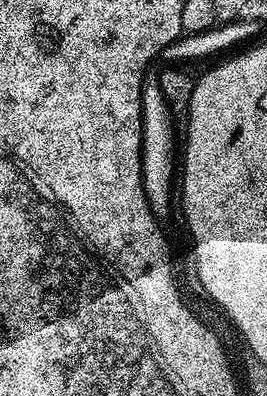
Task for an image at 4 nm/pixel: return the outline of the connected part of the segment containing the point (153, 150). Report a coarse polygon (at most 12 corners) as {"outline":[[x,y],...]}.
{"outline":[[157,66],[142,101],[143,189],[157,218],[172,205],[176,122]]}

